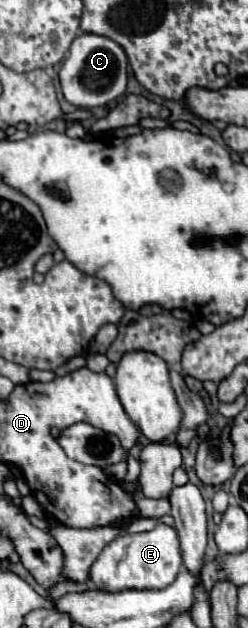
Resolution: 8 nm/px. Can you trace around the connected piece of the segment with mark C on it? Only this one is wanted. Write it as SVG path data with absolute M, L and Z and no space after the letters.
M79 34L69 48L67 58L63 60L63 66L59 70L61 90L67 102L71 102L77 108L95 108L103 106L117 96L121 96L127 88L127 56L125 50L113 42L107 36Z

